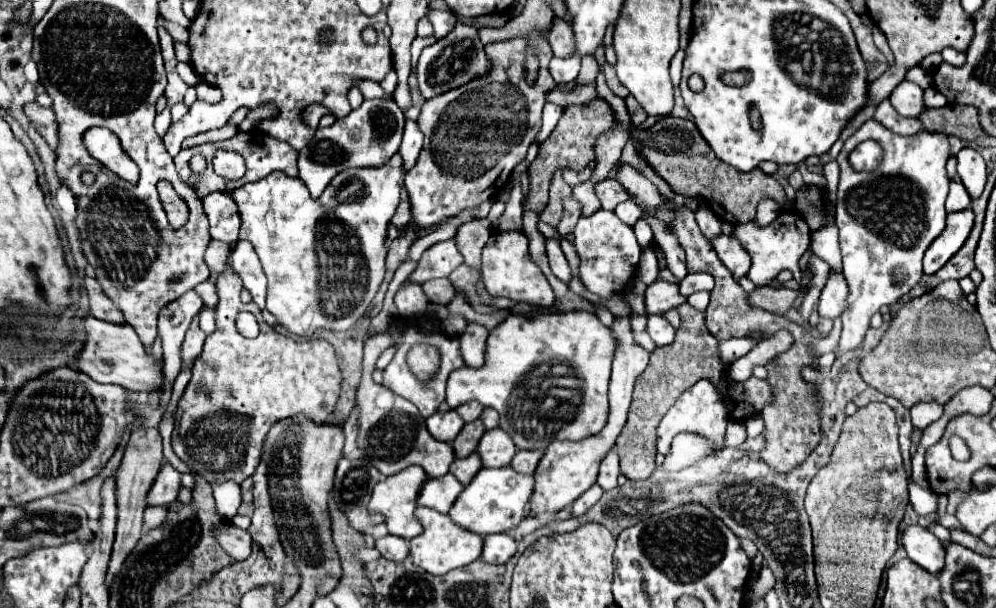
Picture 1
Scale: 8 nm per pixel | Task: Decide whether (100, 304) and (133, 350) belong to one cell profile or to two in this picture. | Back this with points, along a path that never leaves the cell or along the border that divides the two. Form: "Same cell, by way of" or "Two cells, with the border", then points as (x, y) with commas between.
Two cells, with the border (91, 315), (93, 316), (93, 318), (99, 319), (100, 321), (112, 322), (112, 325), (124, 325), (125, 323)

